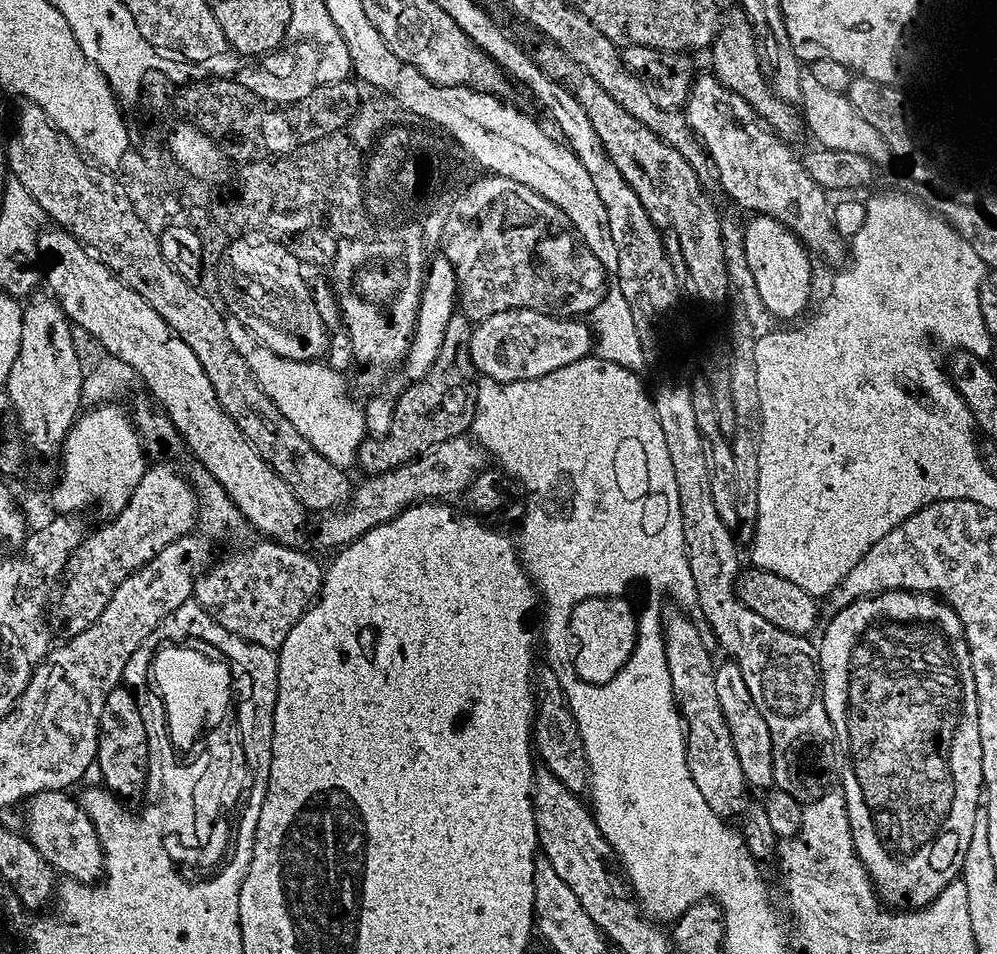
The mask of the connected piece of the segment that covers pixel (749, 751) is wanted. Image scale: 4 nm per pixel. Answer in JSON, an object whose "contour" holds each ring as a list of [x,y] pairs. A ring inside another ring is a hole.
{"contour":[[[726,660],[717,665],[715,672],[715,690],[719,705],[722,706],[723,717],[726,718],[727,728],[730,730],[731,740],[734,742],[735,753],[742,765],[745,781],[752,785],[769,789],[773,783],[773,742],[770,739],[770,730],[766,725],[757,703],[750,695],[749,686],[742,676],[742,670],[735,661]],[[728,668],[736,672],[736,676],[728,676]]]}

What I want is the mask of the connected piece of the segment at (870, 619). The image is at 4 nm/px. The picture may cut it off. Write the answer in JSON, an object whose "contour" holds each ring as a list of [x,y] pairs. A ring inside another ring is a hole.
{"contour":[[[882,592],[879,596],[855,600],[853,604],[847,604],[845,608],[839,609],[835,615],[836,617],[825,626],[824,637],[818,640],[820,678],[824,686],[826,714],[834,726],[836,738],[842,745],[842,752],[846,757],[846,771],[852,775],[852,780],[856,780],[856,800],[860,800],[860,804],[868,808],[866,818],[860,818],[864,816],[864,812],[854,812],[854,806],[850,806],[850,811],[848,811],[852,837],[858,840],[856,853],[862,866],[867,870],[868,877],[872,879],[872,887],[876,889],[881,901],[887,907],[893,910],[925,908],[947,886],[949,880],[945,876],[932,876],[932,868],[924,868],[923,861],[917,857],[912,860],[912,853],[920,852],[939,833],[945,814],[950,810],[950,802],[954,794],[952,771],[948,769],[948,747],[952,745],[952,735],[960,717],[960,713],[956,710],[956,660],[970,660],[964,627],[955,610],[945,600],[941,600],[939,596],[930,592]],[[868,820],[872,820],[872,832],[876,832],[876,840],[880,840],[880,844],[872,844]]]}

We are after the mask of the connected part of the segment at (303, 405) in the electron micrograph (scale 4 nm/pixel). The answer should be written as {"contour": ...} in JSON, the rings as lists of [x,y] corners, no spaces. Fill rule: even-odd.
{"contour":[[[284,360],[284,396],[271,397],[274,406],[278,406],[282,414],[286,414],[286,418],[294,424],[298,433],[302,434],[315,450],[318,450],[318,454],[324,455],[334,466],[348,470],[356,464],[356,451],[364,443],[366,433],[364,431],[364,409],[348,397],[348,384],[344,378],[346,376],[343,371],[330,367],[326,362]]]}

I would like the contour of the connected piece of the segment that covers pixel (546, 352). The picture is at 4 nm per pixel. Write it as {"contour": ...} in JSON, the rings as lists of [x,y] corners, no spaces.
{"contour":[[[511,308],[479,321],[472,330],[470,354],[479,375],[509,384],[536,380],[570,362],[589,355],[594,346],[591,327],[581,319],[558,317],[551,313]]]}

